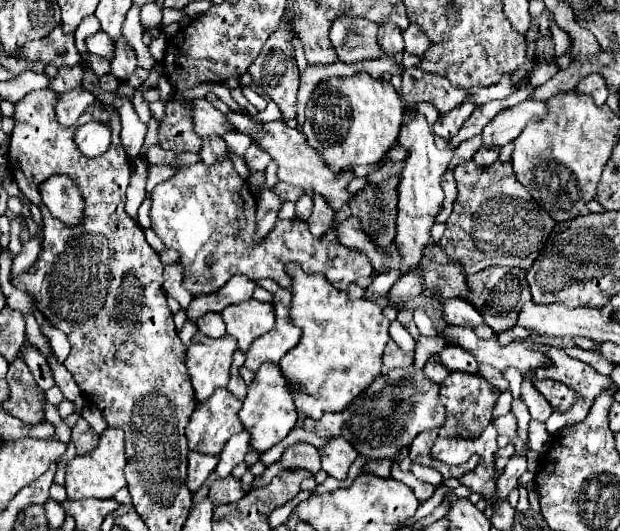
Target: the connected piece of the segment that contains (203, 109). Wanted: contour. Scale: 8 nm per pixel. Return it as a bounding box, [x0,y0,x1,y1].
[191,98,233,138]

